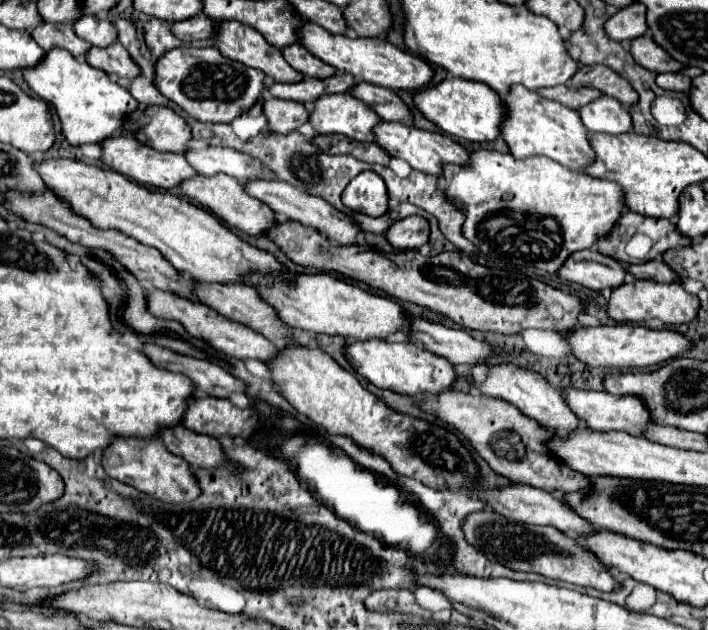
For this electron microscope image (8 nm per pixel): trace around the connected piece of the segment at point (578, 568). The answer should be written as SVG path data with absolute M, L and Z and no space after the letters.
M484 509L466 515L462 523L462 533L474 549L482 551L490 561L496 561L510 569L534 571L548 579L558 579L582 587L596 587L602 591L612 591L618 587L618 581L596 557L592 557L592 553L588 553L572 537L560 533L554 527L538 527L510 521L506 517L500 517L500 513L494 513L492 509Z

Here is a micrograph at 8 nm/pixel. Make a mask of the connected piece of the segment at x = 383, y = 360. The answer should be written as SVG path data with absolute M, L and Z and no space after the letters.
M370 339L370 341L348 341L346 355L356 373L368 379L372 385L380 389L392 389L402 395L424 395L438 393L450 389L456 379L454 365L444 361L444 357L436 357L426 349L420 349L412 341L386 341L386 339Z

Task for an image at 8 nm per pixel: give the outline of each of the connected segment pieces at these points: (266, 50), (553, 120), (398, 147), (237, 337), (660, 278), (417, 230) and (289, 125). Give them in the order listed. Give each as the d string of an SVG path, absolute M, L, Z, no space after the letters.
M222 21L220 23L220 29L218 29L218 35L220 39L220 51L230 57L230 59L236 59L248 67L256 67L260 69L266 77L270 77L272 81L278 81L278 83L298 83L304 79L304 75L296 69L292 69L286 61L284 61L284 55L280 49L272 47L268 41L264 41L262 33L258 33L254 27L250 25L244 25L244 23L238 23L238 21Z
M514 85L512 91L504 97L504 103L508 107L508 117L502 125L502 137L514 157L526 159L544 155L574 171L584 171L594 163L596 153L590 145L588 129L584 127L580 113L576 113L574 109L568 109L552 99L544 99L536 91L530 91L522 85Z
M382 121L376 127L376 137L378 137L378 145L382 149L386 149L392 157L404 159L416 171L422 171L426 175L440 177L444 165L448 165L448 163L456 163L456 165L468 165L470 163L470 153L460 143L456 143L452 137L440 135L440 133L432 133L432 131L422 131L422 129L412 127L412 125Z
M152 291L148 293L146 297L146 303L148 303L148 311L154 315L154 317L164 317L164 319L174 319L178 323L182 323L186 327L186 331L192 335L192 337L200 337L204 339L208 345L212 345L214 349L230 355L230 357L236 357L236 359L258 359L258 361L270 361L272 357L276 357L278 353L278 347L268 341L264 335L256 333L254 329L242 325L242 323L236 323L220 313L216 313L214 309L208 309L208 305L200 305L198 301L190 301L186 297L180 297L176 293L168 293L168 291Z
M654 259L654 261L632 265L632 277L650 279L650 281L656 281L656 283L678 281L678 275L662 259Z
M412 215L406 219L396 221L388 231L386 231L388 241L392 243L392 247L396 249L418 249L422 245L428 243L430 237L430 225L424 217Z
M274 97L264 101L264 115L268 117L268 125L274 133L288 135L308 121L310 111L302 103Z

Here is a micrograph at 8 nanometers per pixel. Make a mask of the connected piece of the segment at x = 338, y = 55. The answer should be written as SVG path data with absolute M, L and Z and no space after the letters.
M306 21L300 29L300 43L314 53L324 63L332 65L340 73L350 73L358 81L366 81L372 85L380 85L386 89L402 89L402 91L418 91L430 83L434 77L434 69L418 55L406 53L386 39L374 37L346 37L346 35L332 35L324 27Z

